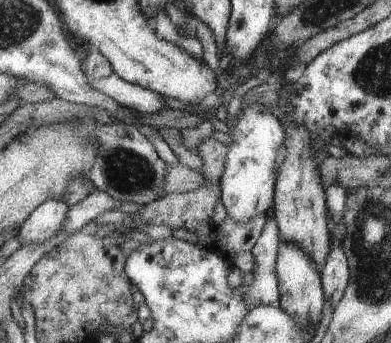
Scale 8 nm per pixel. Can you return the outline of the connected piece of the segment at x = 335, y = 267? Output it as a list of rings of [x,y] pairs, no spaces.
[[[333,237],[329,245],[329,255],[325,259],[325,265],[321,267],[320,277],[325,300],[335,308],[349,284],[349,265],[340,241],[335,241]]]

